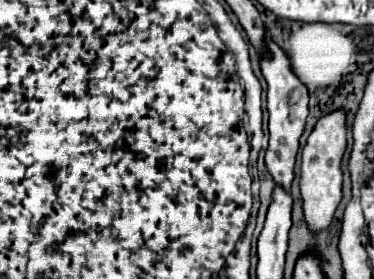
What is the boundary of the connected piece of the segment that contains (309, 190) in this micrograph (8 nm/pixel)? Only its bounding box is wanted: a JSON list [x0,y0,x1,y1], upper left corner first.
[301,109,347,231]

